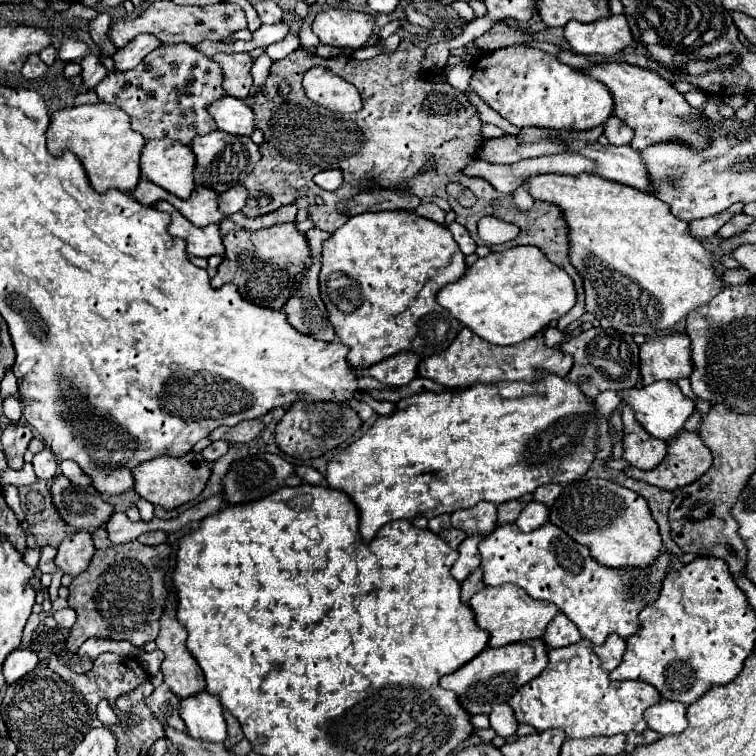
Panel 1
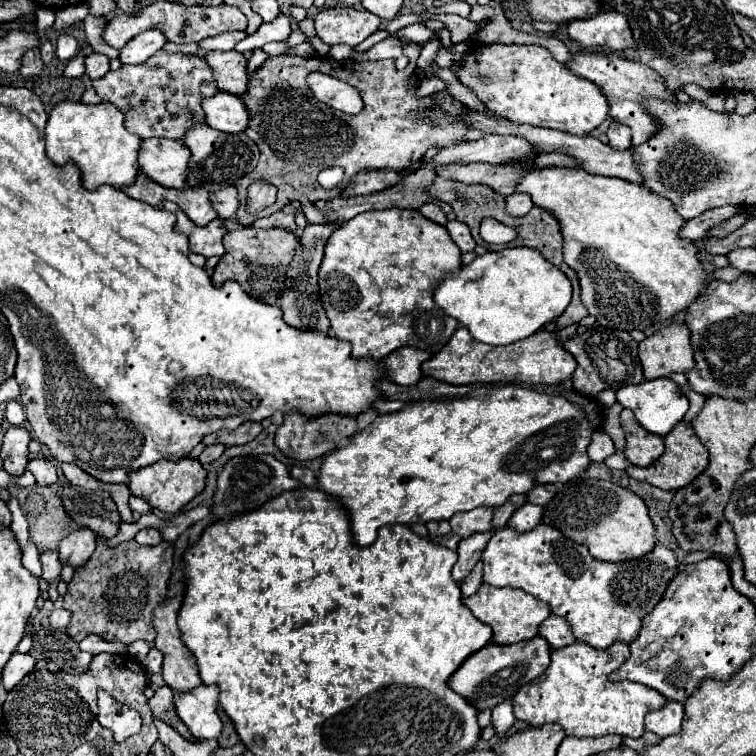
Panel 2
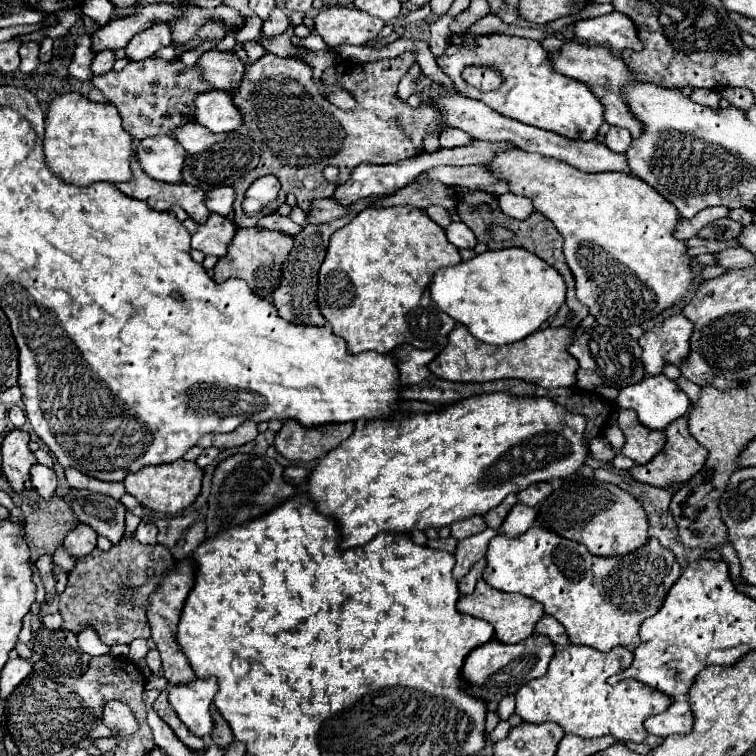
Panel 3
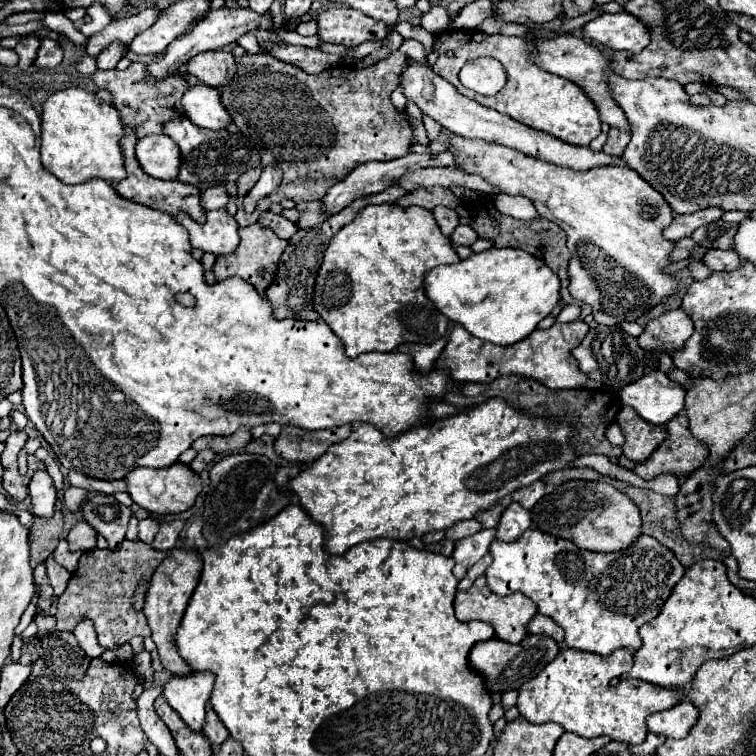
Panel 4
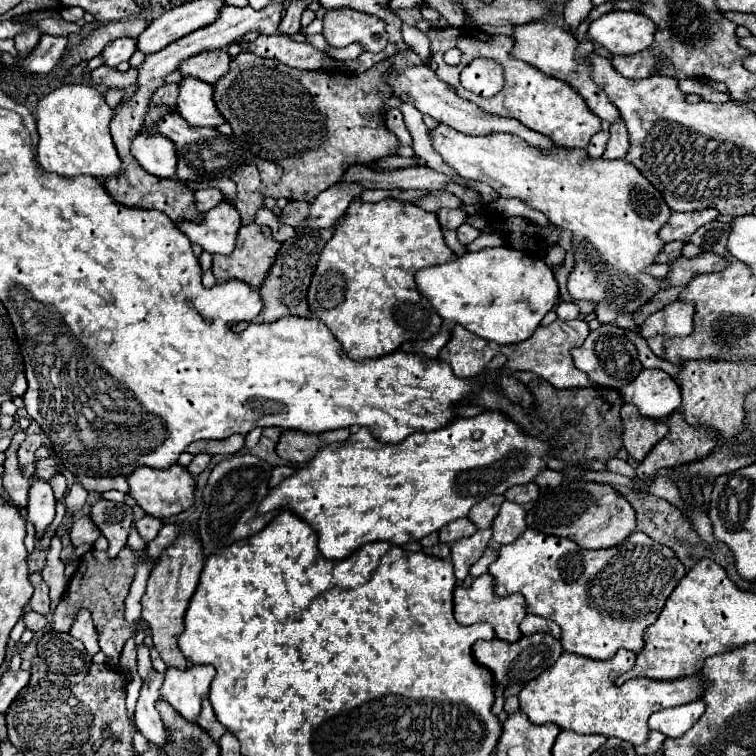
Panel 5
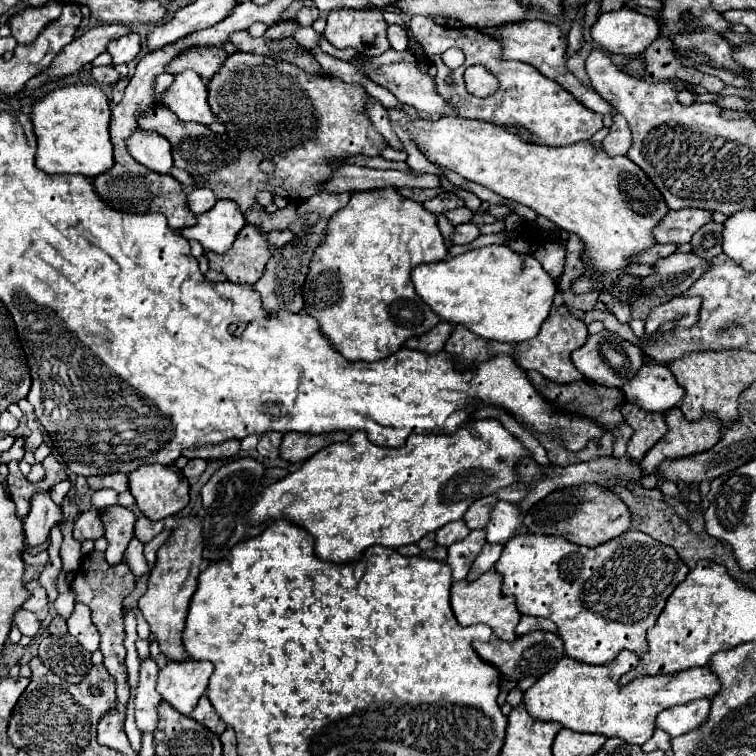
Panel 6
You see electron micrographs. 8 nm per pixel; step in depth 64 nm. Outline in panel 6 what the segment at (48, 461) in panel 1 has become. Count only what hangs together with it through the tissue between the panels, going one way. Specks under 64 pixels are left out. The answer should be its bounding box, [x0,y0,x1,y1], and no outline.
[24,492,62,548]

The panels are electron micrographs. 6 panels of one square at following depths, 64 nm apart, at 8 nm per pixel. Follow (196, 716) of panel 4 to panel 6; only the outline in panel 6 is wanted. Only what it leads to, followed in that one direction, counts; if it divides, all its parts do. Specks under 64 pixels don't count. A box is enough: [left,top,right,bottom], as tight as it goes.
[156,660,214,716]

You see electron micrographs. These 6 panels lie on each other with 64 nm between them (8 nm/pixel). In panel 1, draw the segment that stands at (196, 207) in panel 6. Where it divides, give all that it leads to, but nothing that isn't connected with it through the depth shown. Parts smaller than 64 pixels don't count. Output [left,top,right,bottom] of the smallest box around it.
[218,186,246,216]

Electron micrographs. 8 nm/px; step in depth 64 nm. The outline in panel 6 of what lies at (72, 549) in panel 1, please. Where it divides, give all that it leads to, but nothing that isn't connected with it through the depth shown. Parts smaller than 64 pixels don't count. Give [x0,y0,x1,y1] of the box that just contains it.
[74,510,104,542]

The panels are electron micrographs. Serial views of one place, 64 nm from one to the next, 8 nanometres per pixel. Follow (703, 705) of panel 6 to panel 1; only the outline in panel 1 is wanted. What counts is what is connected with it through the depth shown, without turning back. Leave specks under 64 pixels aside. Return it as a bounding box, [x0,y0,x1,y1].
[644,700,686,736]

